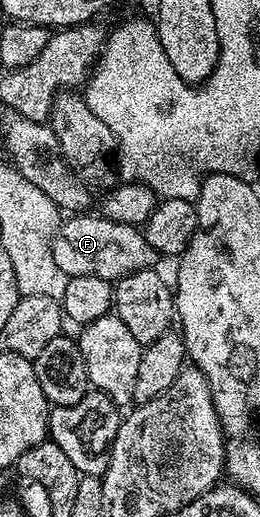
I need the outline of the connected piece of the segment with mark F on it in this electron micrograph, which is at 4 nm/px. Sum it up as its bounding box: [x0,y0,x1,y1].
[50,214,156,282]

